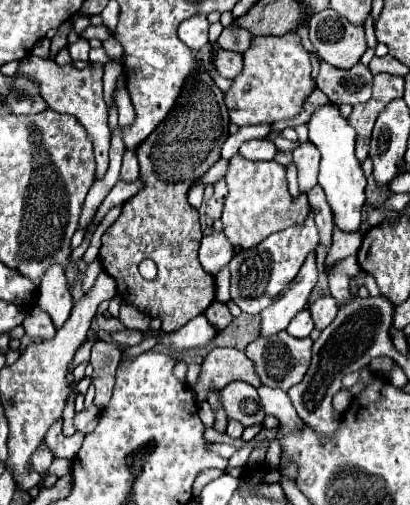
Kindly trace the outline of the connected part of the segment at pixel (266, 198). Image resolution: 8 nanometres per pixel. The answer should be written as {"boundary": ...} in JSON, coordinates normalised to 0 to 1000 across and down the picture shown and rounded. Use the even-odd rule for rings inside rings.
{"boundary":[[[578,303],[559,319],[559,339],[549,347],[549,358],[559,370],[559,386],[544,406],[539,438],[544,438],[544,461],[554,465],[568,489],[607,493],[637,481],[661,461],[744,442],[744,434],[754,430],[749,386],[729,382],[724,394],[710,390],[695,354],[695,331],[671,319],[622,323],[622,319],[602,319]]]}

